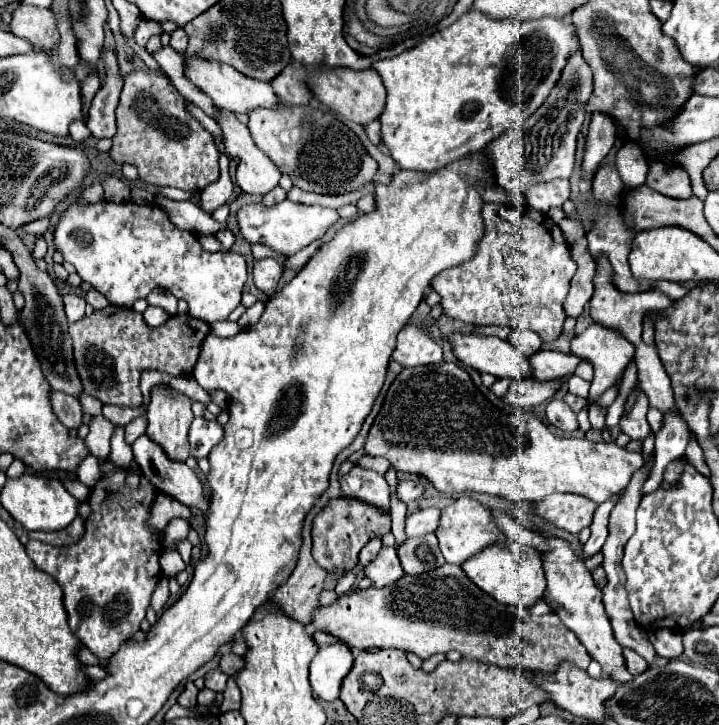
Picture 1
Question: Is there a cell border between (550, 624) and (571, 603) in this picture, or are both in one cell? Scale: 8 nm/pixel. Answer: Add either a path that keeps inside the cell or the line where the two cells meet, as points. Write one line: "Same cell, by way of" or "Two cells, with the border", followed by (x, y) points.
Two cells, with the border (551, 612), (554, 612), (562, 620), (562, 623), (578, 636), (578, 639), (586, 647), (591, 657)

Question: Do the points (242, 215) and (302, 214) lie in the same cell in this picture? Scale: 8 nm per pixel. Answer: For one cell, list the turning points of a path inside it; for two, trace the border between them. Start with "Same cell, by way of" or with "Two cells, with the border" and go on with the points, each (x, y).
Same cell, by way of (250, 211)

